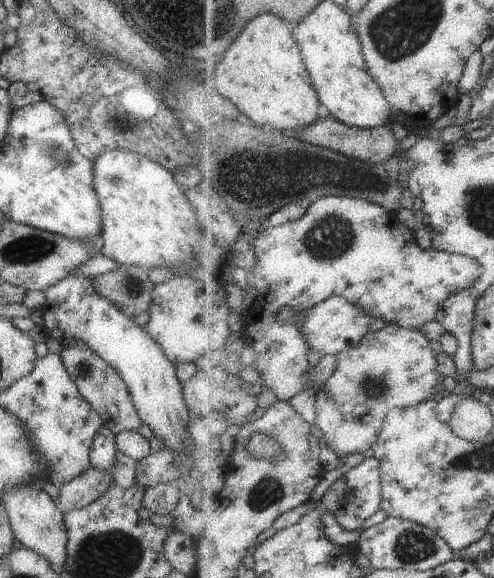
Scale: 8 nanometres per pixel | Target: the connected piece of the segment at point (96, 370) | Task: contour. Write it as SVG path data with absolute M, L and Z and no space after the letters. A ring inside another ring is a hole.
M65 344L59 356L78 393L98 412L104 427L113 434L122 430L136 430L141 424L140 418L134 409L126 384L112 366L103 362L90 348L78 349Z

